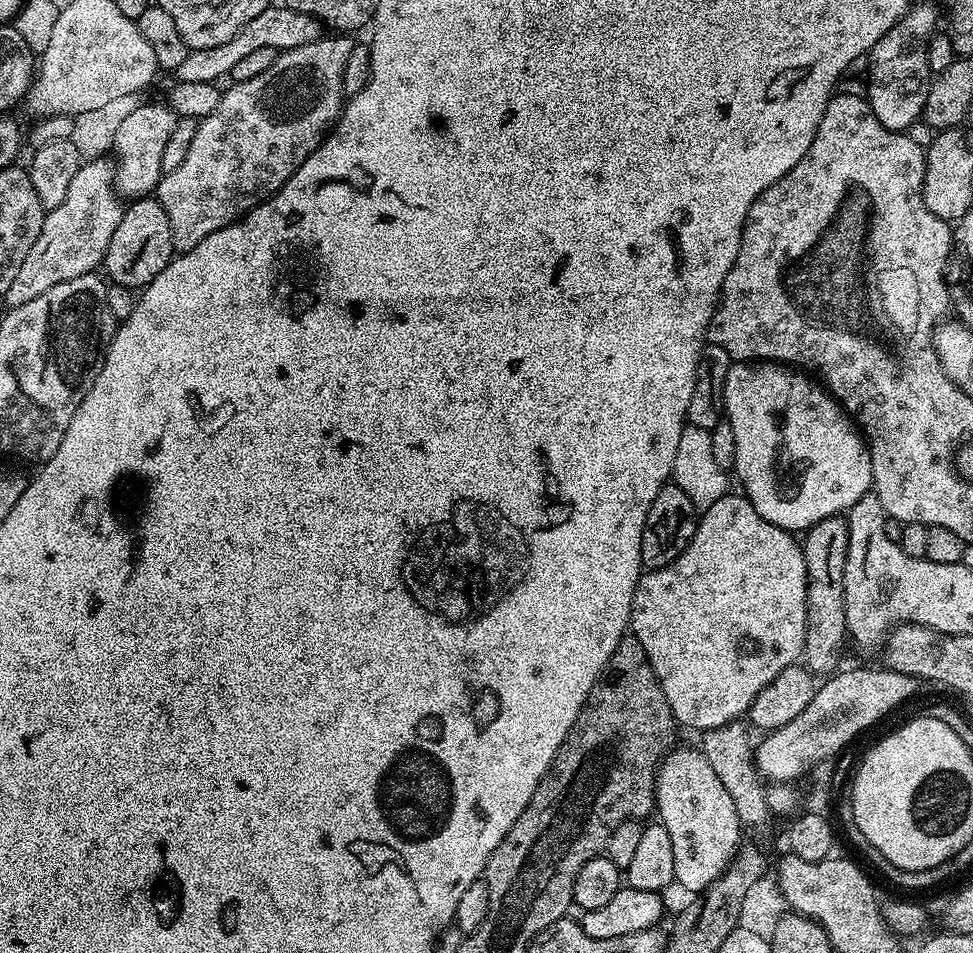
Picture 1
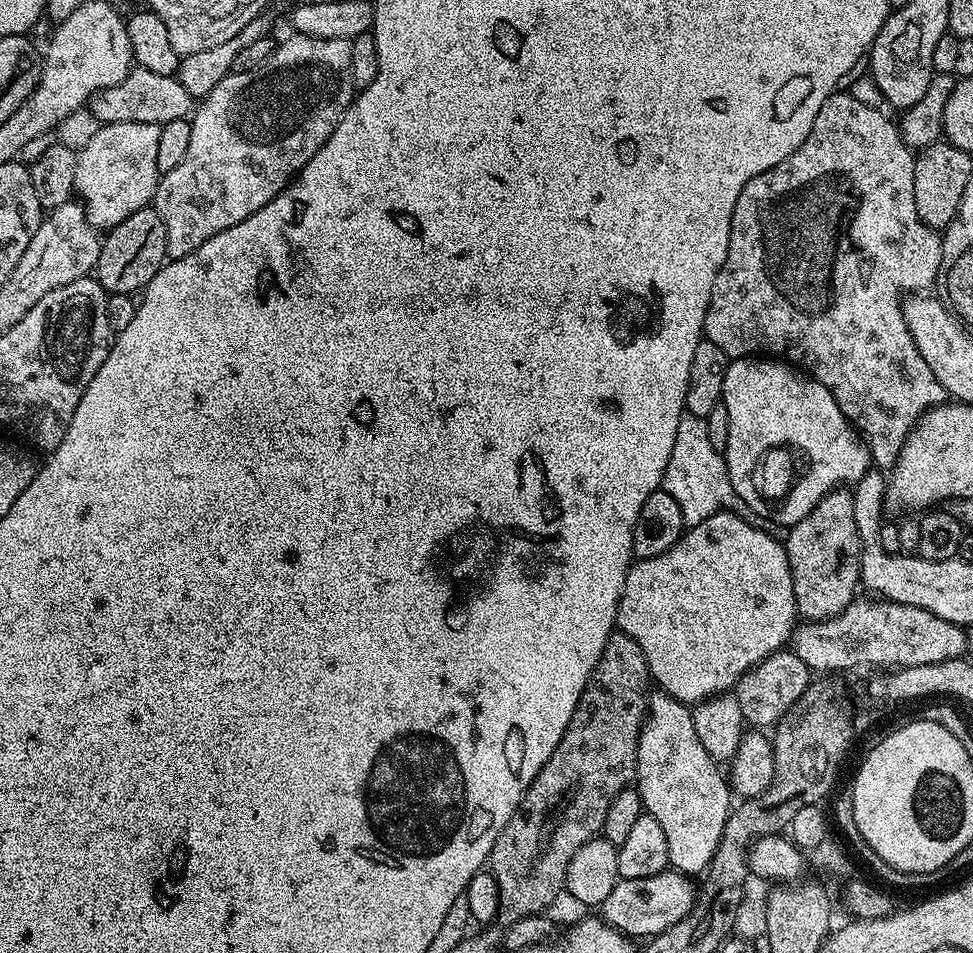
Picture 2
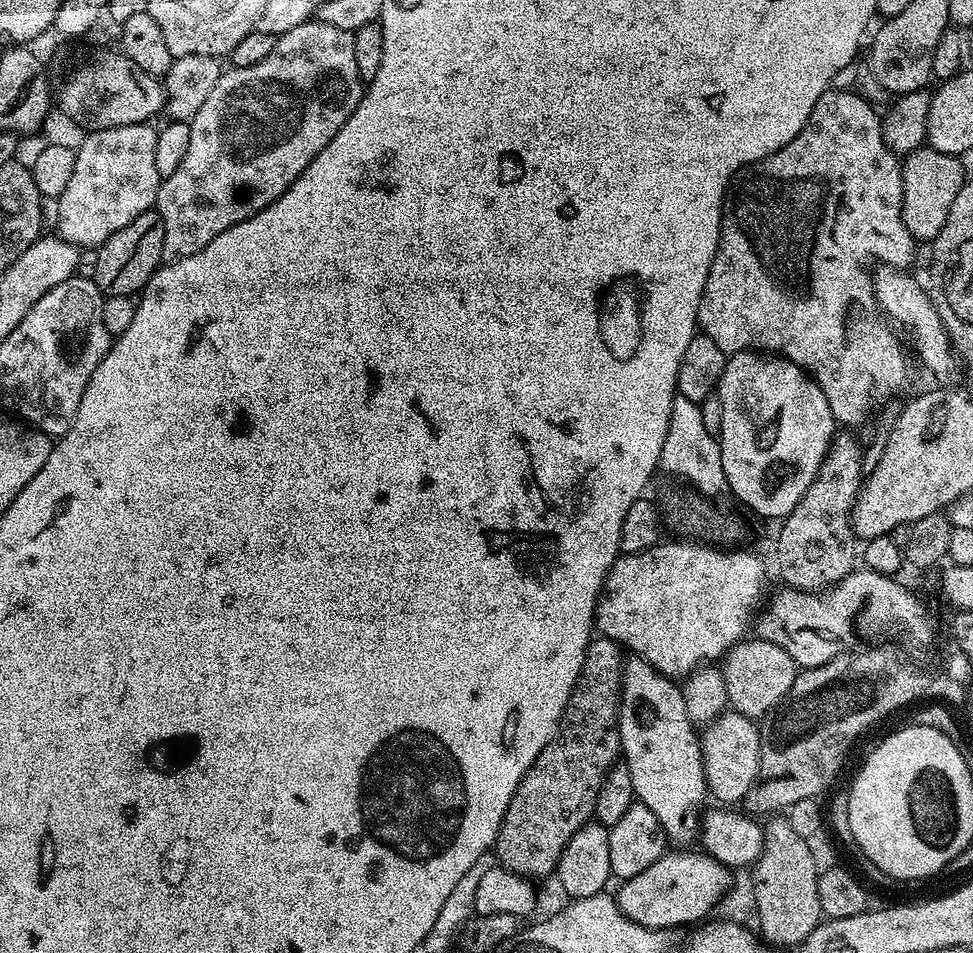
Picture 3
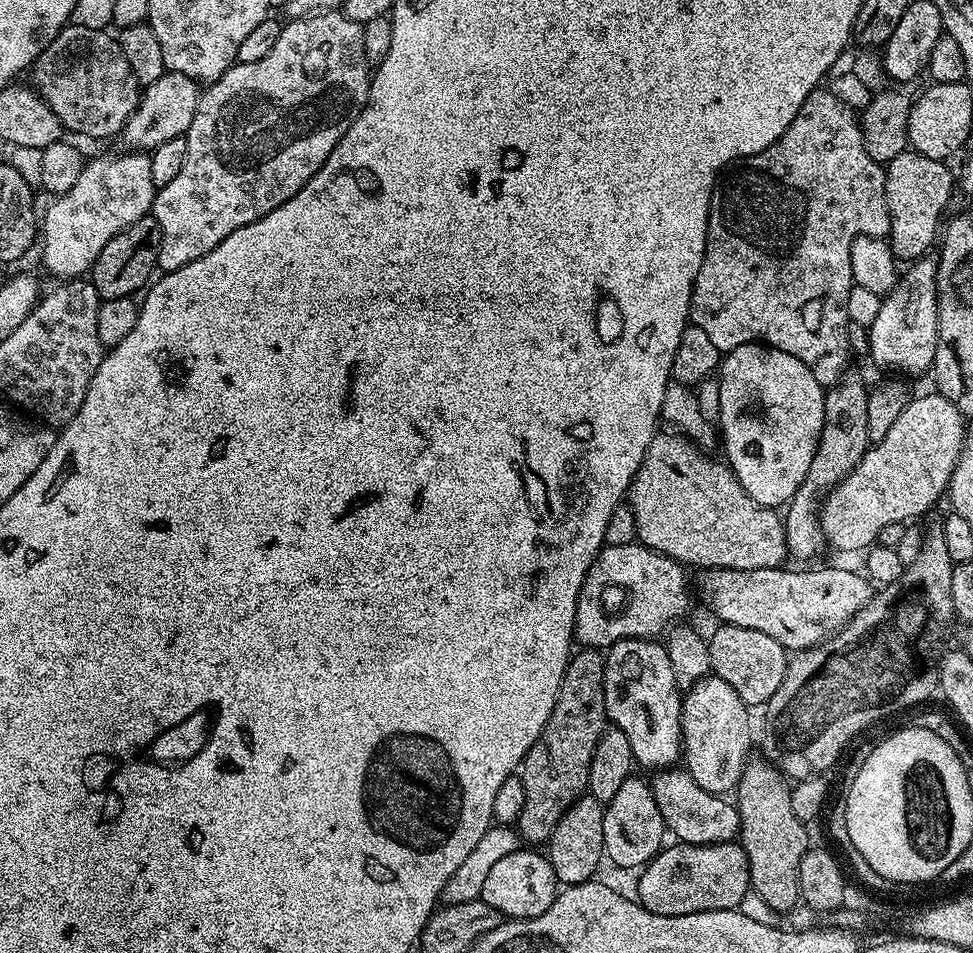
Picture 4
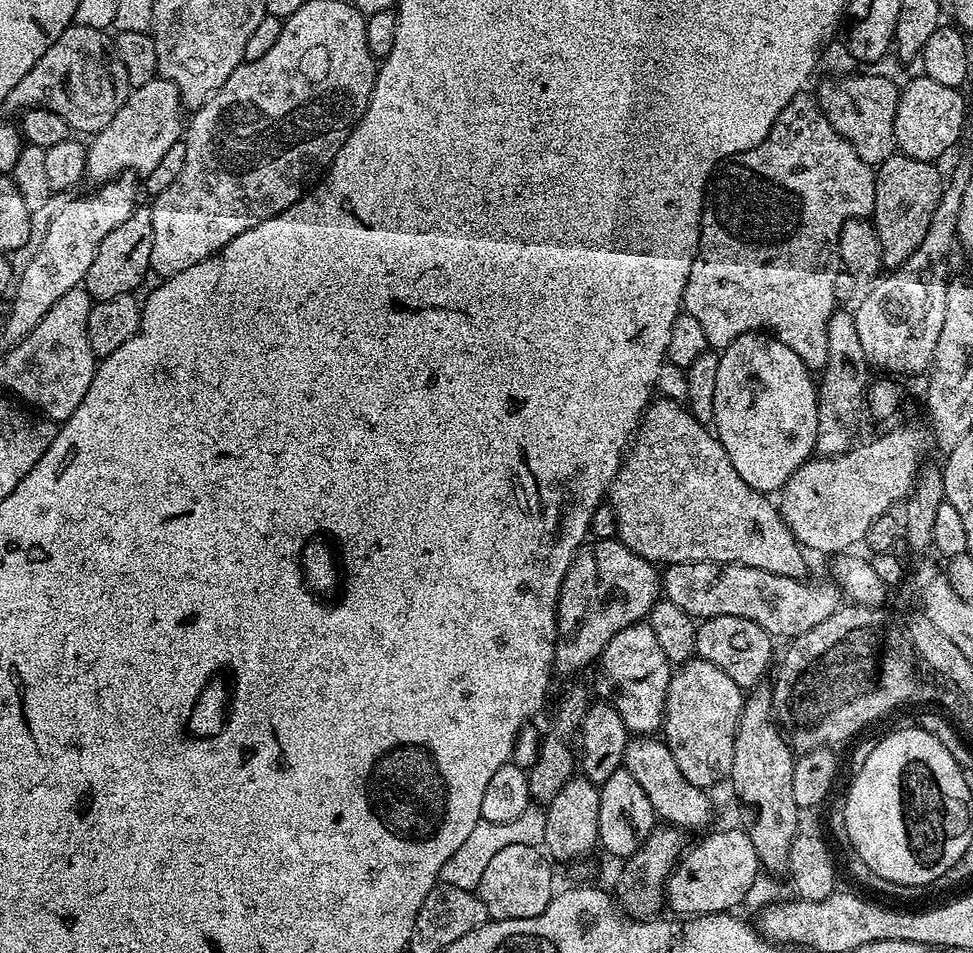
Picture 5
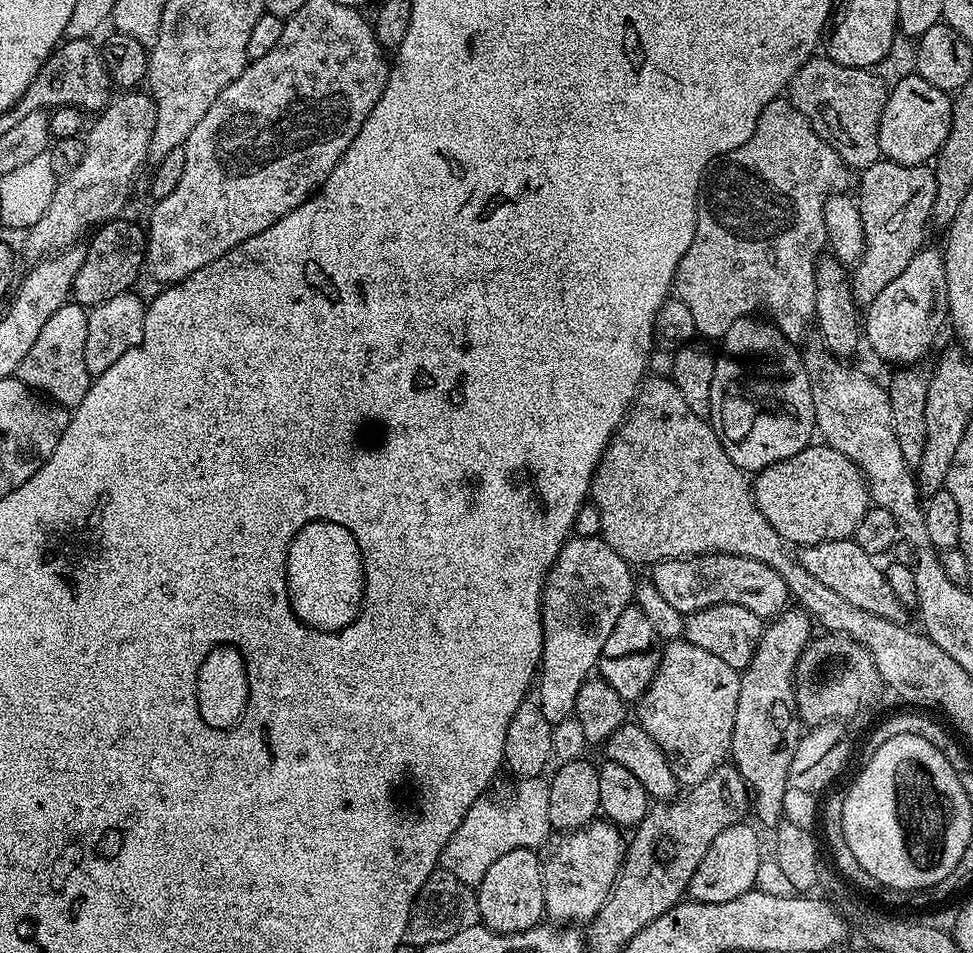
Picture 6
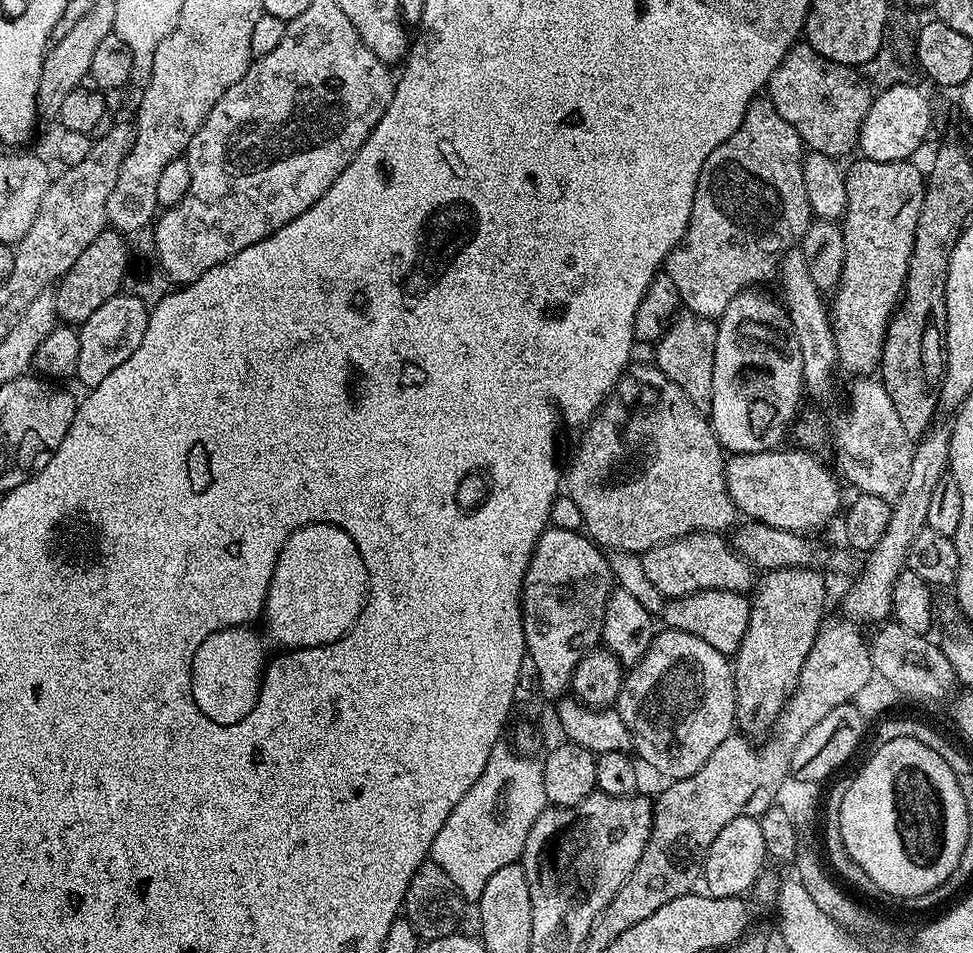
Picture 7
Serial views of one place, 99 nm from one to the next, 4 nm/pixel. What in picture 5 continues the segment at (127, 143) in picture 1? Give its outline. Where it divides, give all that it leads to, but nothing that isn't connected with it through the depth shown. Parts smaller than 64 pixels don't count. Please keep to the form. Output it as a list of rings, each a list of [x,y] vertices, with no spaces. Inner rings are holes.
[[[121,174],[114,180],[101,183],[93,196],[68,200],[53,214],[40,240],[40,249],[29,258],[24,273],[21,276],[19,273],[15,281],[12,309],[4,322],[4,340],[8,346],[15,346],[25,340],[30,330],[42,322],[46,310],[50,310],[50,306],[62,298],[62,294],[83,285],[90,270],[90,262],[94,262],[94,254],[98,254],[98,246],[102,246],[102,238],[106,238],[114,226],[122,226],[122,222],[126,222],[126,218],[136,211],[138,184],[128,176],[131,175]]]

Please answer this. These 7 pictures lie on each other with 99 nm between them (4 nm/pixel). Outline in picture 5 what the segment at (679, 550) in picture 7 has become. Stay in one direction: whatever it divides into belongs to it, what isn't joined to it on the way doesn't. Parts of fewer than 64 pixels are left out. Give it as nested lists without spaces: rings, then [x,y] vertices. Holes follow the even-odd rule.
[[[693,560],[690,564],[669,564],[662,572],[662,592],[674,606],[682,606],[686,614],[690,614],[697,621],[718,618],[719,616],[733,616],[746,618],[750,622],[758,622],[774,638],[788,636],[795,638],[806,634],[818,622],[826,622],[830,614],[834,614],[842,604],[842,593],[835,583],[808,585],[807,579],[795,580],[786,578],[782,574],[770,574],[770,570],[758,570],[754,566],[745,564],[711,564],[709,560]]]

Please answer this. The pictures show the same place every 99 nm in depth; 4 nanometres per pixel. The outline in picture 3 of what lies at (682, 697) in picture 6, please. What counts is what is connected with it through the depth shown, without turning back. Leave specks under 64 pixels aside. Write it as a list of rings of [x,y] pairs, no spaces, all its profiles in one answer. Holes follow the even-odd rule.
[[[726,710],[703,725],[699,733],[704,777],[711,799],[720,806],[736,806],[756,787],[760,775],[760,730],[757,721],[740,712]]]

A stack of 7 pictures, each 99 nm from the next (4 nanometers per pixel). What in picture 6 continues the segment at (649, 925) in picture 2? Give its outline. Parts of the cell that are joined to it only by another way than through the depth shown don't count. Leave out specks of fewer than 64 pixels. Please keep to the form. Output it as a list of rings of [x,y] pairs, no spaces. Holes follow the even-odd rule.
[[[741,822],[722,830],[714,842],[710,842],[710,850],[706,850],[706,858],[698,862],[698,870],[694,870],[694,878],[690,878],[687,895],[703,904],[714,902],[730,902],[730,898],[738,898],[738,894],[746,894],[756,887],[755,879],[762,859],[760,853],[760,836],[748,825]]]

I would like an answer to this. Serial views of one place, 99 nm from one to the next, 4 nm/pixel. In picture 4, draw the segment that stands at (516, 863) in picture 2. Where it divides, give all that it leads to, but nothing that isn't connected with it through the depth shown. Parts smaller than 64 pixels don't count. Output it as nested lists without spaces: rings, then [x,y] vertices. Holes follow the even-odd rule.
[[[581,647],[569,659],[554,710],[542,734],[524,756],[519,773],[524,801],[520,804],[518,831],[521,841],[528,843],[529,840],[532,843],[529,845],[540,846],[550,839],[562,814],[566,814],[578,797],[587,793],[590,758],[594,758],[598,738],[602,738],[609,723],[604,705],[604,657],[603,651]]]

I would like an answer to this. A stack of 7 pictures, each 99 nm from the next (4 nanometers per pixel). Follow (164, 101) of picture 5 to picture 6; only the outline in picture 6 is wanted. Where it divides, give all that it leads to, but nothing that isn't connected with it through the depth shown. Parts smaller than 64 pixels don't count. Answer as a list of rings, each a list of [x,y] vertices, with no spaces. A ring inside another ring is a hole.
[[[124,90],[119,93],[115,98],[108,101],[106,107],[95,117],[96,120],[86,132],[86,139],[84,140],[84,153],[82,154],[82,162],[78,162],[78,166],[74,166],[74,170],[72,172],[67,173],[57,183],[56,189],[54,190],[54,198],[50,198],[50,206],[46,206],[46,214],[42,214],[42,218],[38,218],[38,222],[34,222],[34,226],[30,229],[27,229],[26,236],[28,236],[28,241],[25,242],[24,248],[28,251],[29,261],[35,262],[45,256],[51,256],[63,249],[73,247],[77,243],[76,240],[79,236],[87,237],[89,233],[93,230],[100,227],[101,224],[107,224],[109,220],[117,219],[121,215],[120,212],[124,208],[124,203],[128,200],[128,194],[130,192],[130,188],[132,186],[132,179],[135,178],[136,175],[140,172],[140,167],[143,166],[144,160],[147,161],[149,159],[148,147],[150,146],[150,142],[152,141],[152,135],[154,134],[154,118],[156,117],[156,104],[153,102],[151,95],[147,91],[140,92],[144,90]]]

